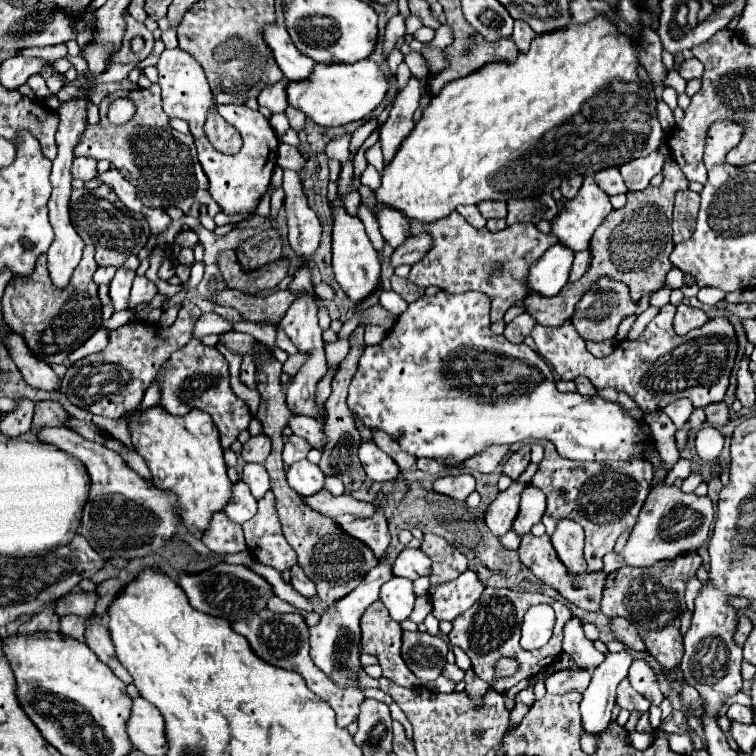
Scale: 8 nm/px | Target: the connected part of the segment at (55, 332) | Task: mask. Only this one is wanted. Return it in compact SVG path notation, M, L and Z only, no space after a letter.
M85 246L83 258L75 268L67 288L55 288L51 284L45 256L39 256L35 270L29 276L15 276L7 284L7 292L3 296L5 322L25 338L27 346L33 350L37 358L49 364L65 362L67 356L75 348L79 348L87 338L91 338L101 326L101 320L103 320L101 302L97 296L97 284L93 282L97 264L93 256L95 256L95 248Z

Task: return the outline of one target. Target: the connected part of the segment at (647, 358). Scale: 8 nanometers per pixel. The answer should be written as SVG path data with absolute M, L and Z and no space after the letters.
M663 306L641 332L641 338L619 342L615 352L605 358L595 358L587 352L583 338L575 332L571 322L565 322L559 328L537 324L531 332L531 338L535 340L537 352L555 368L561 380L587 376L597 390L623 390L639 404L645 414L663 410L667 404L681 398L689 398L695 408L721 402L729 388L729 376L737 356L737 334L733 324L725 316L719 316L711 318L705 326L679 336L673 330L673 316L675 306Z

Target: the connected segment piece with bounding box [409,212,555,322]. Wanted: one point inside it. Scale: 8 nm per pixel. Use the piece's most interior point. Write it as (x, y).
(496, 263)

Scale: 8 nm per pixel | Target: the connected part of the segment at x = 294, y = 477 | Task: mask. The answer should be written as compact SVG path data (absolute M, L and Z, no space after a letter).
M301 460L289 468L287 482L299 496L307 498L323 488L325 476L317 464L311 464L309 460Z

